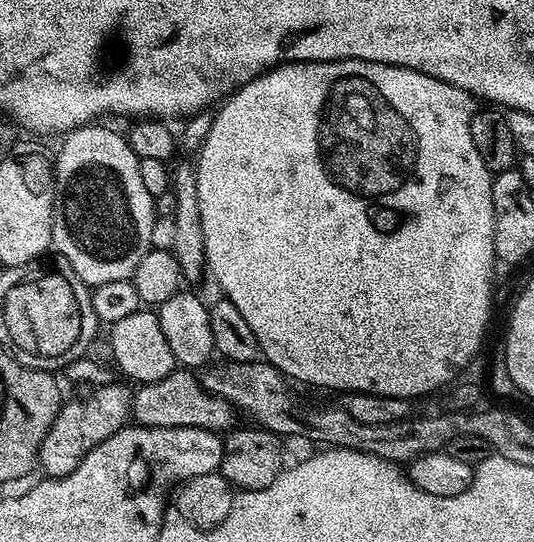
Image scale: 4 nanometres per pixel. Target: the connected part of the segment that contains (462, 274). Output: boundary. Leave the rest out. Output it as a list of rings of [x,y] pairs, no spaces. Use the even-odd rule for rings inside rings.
[[[352,60],[350,62],[284,62],[260,74],[251,82],[246,82],[214,111],[209,136],[197,150],[199,162],[197,161],[195,172],[197,200],[201,208],[201,232],[204,233],[206,269],[210,276],[212,274],[215,277],[216,284],[223,289],[222,297],[231,302],[233,308],[237,308],[241,316],[245,316],[249,328],[253,328],[253,336],[257,336],[262,357],[278,368],[292,383],[304,382],[307,386],[320,386],[323,390],[339,390],[338,392],[348,394],[376,394],[382,398],[393,396],[416,400],[415,398],[421,397],[422,394],[431,394],[442,386],[450,387],[460,377],[458,374],[474,360],[475,353],[483,346],[483,337],[487,334],[487,321],[491,318],[491,277],[495,274],[495,266],[497,267],[493,244],[493,228],[495,227],[493,192],[491,191],[493,175],[485,168],[485,160],[481,160],[481,152],[477,152],[477,144],[473,144],[473,132],[469,132],[469,124],[473,120],[476,109],[477,99],[474,94],[457,88],[453,84],[445,84],[445,80],[437,80],[433,76],[425,76],[421,72],[400,66]]]

